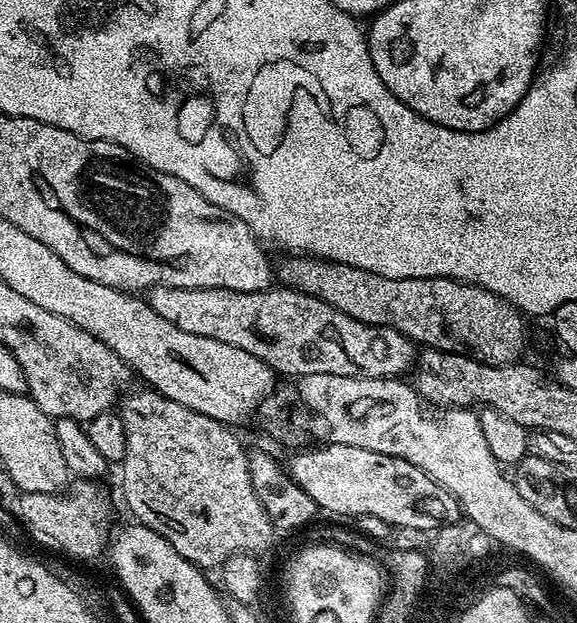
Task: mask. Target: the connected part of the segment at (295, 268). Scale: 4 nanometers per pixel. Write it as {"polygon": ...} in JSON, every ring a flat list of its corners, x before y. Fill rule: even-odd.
{"polygon":[[310,255,284,257,287,258,277,265,277,277,278,280,280,277,282,284,294,287,300,293,320,298,359,322,390,325,419,345,423,342,423,337,431,337,431,329,435,329,435,325,443,329,443,321,427,313,427,309,431,309,431,301,423,301,423,297,427,297,427,285,423,285,423,277,389,279,388,276,377,275,361,267,349,267,345,263,325,261,321,257]]}

